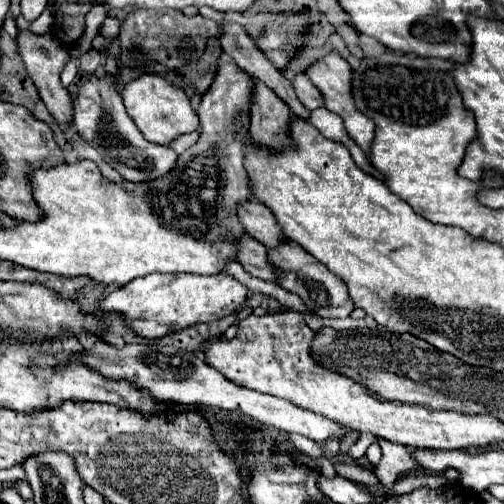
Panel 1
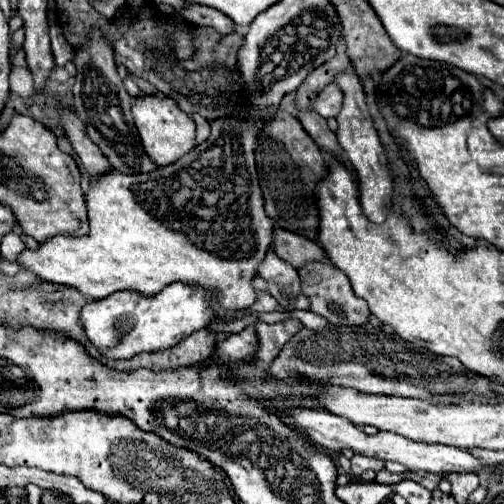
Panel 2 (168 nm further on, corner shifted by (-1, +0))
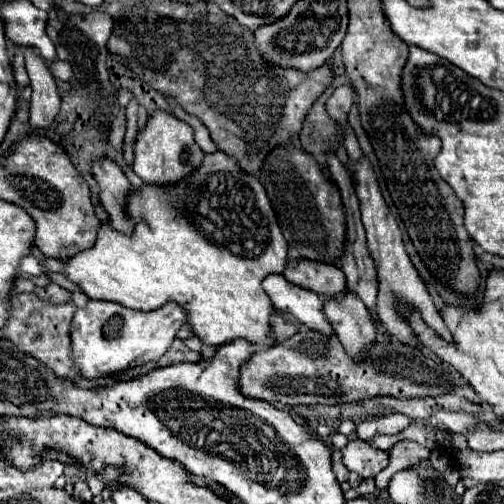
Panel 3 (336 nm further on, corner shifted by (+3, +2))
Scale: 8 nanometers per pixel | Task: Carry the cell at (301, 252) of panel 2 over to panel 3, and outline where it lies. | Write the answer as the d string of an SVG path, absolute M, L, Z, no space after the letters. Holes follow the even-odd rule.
M301 260L301 262L293 262L293 266L285 268L283 276L295 286L307 288L311 292L317 292L319 296L327 296L327 298L335 298L335 300L339 300L347 290L345 274L331 264Z

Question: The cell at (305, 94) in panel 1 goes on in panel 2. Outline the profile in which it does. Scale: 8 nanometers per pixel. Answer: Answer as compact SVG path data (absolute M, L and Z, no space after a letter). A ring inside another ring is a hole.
M329 84L325 86L317 98L313 100L313 110L317 114L321 114L323 118L331 118L331 116L337 116L339 110L341 110L341 100L343 100L343 92L337 90L335 84Z

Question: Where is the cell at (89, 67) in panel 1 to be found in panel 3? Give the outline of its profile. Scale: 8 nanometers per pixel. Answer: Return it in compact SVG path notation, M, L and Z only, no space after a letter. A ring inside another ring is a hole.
M59 58L49 64L49 70L51 70L51 74L53 74L55 78L59 78L61 82L69 82L71 76L73 76L73 72L69 72L69 62L59 60Z

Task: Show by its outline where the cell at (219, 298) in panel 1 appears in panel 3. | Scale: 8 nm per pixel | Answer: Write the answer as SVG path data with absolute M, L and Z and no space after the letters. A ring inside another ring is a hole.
M89 300L85 308L79 308L73 316L71 322L71 356L73 356L73 364L75 370L79 372L81 378L93 380L99 376L107 376L107 374L119 374L127 368L135 368L141 366L145 362L151 360L159 360L171 346L171 342L175 340L177 330L185 324L187 314L177 306L177 304L165 304L163 308L155 310L155 312L137 312L137 310L129 310L121 304L113 304L113 302L99 302L99 300Z

